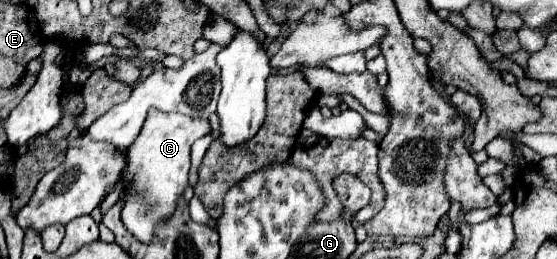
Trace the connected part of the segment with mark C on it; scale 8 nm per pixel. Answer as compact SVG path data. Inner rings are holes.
M158 109L148 111L138 139L126 151L126 169L120 179L122 199L126 199L120 219L138 241L150 243L156 237L156 227L166 223L170 219L170 213L176 211L178 199L188 187L190 147L208 131L208 121L182 117L180 113L164 113Z

